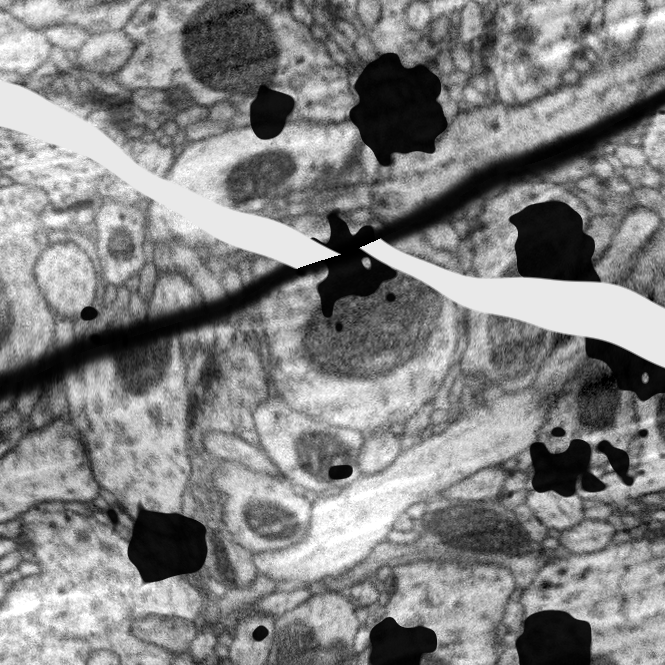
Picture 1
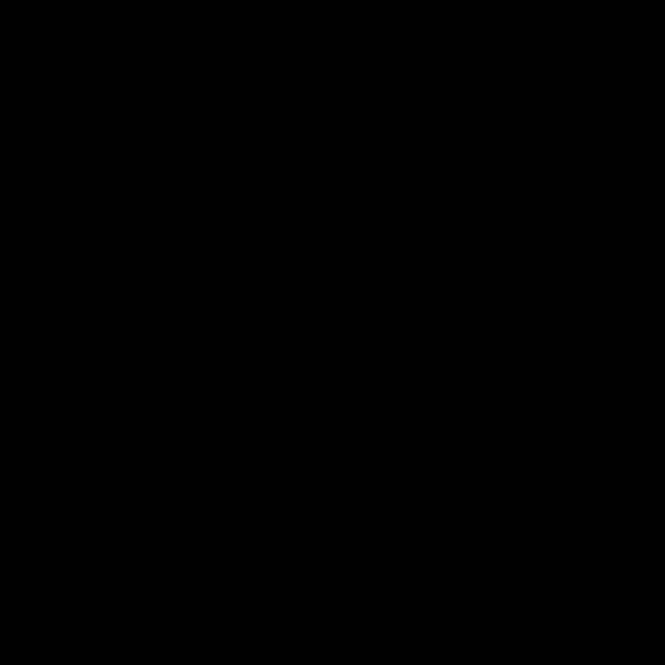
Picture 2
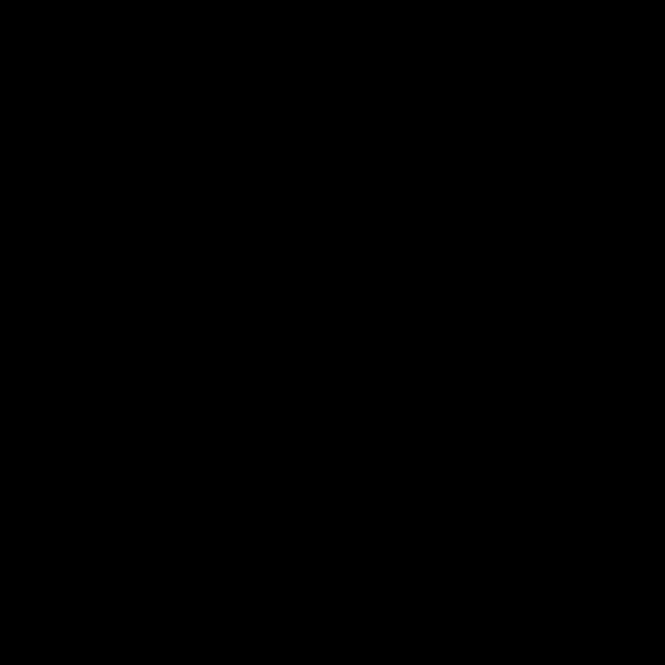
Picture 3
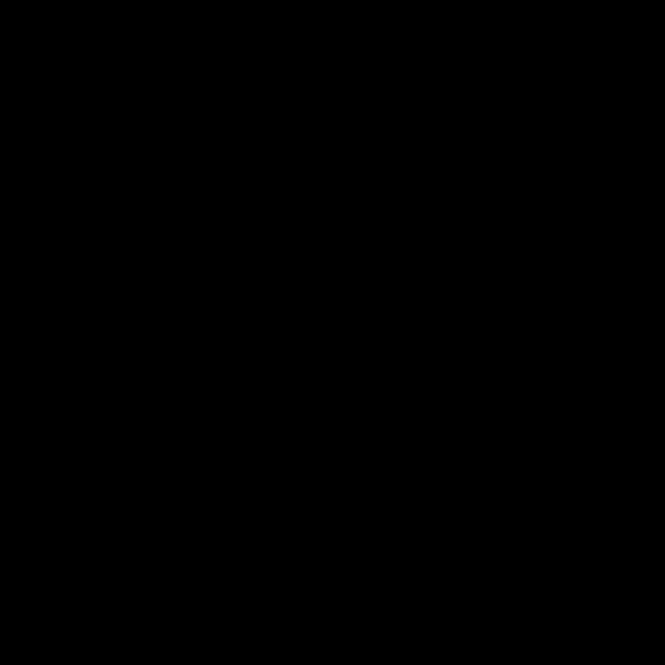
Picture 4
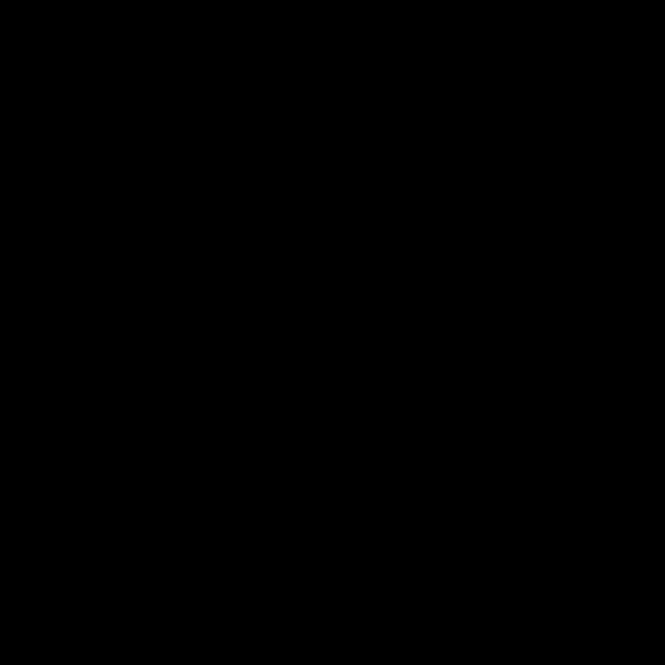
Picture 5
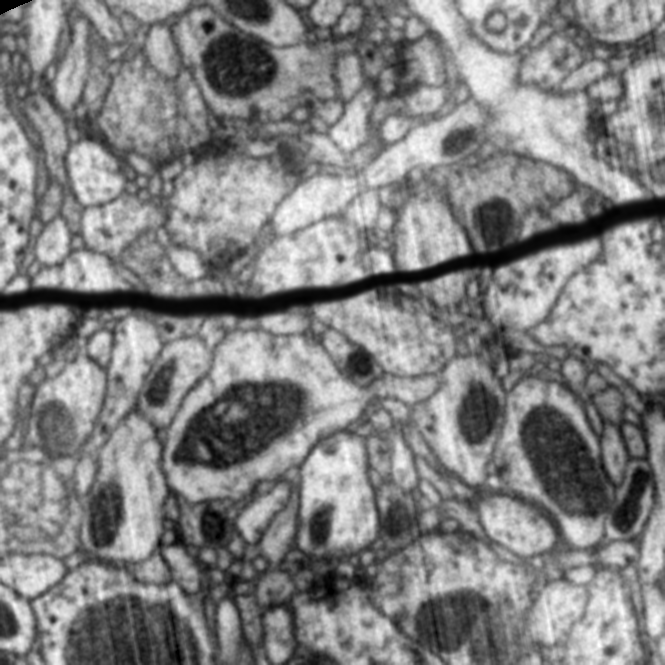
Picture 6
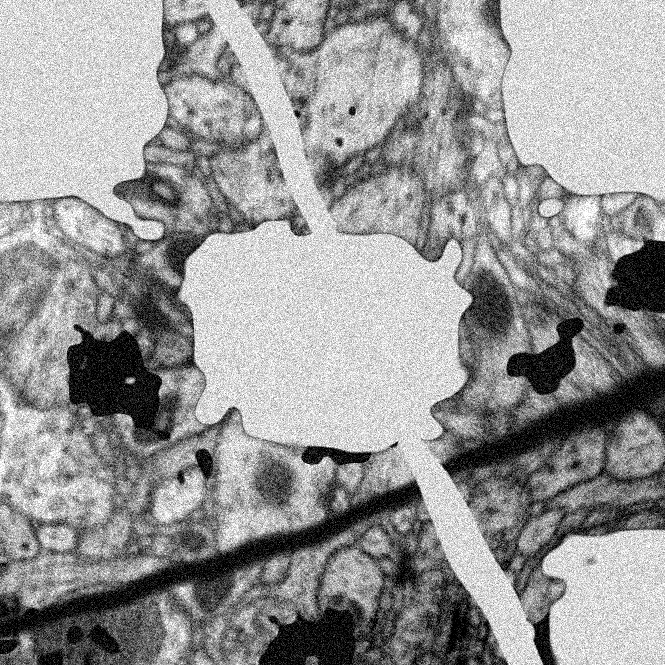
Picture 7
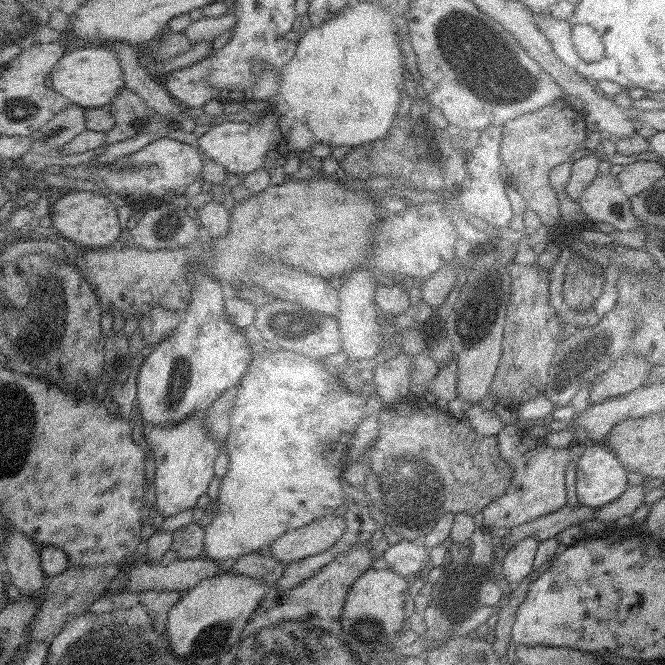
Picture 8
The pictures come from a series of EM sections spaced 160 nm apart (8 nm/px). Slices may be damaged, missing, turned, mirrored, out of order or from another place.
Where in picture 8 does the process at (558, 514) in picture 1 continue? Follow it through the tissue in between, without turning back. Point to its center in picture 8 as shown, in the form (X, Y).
(600, 482)

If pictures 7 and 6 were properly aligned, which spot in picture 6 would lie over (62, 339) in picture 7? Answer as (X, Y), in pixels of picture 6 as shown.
(422, 573)

